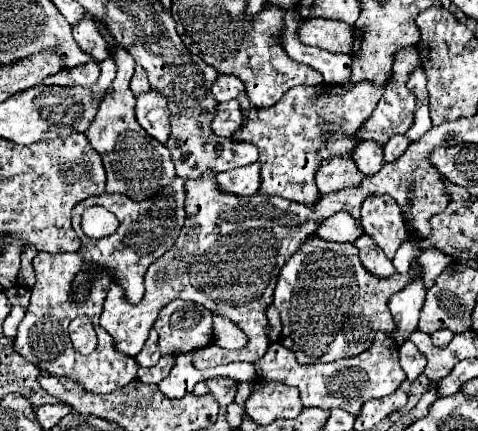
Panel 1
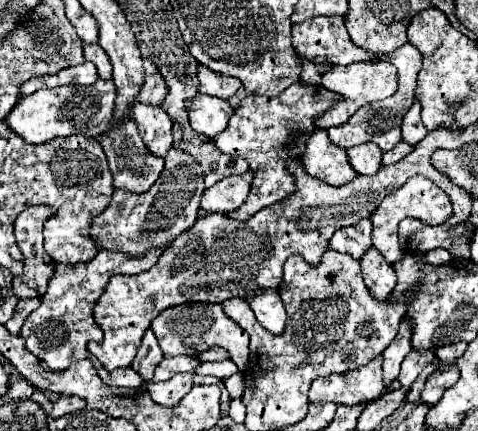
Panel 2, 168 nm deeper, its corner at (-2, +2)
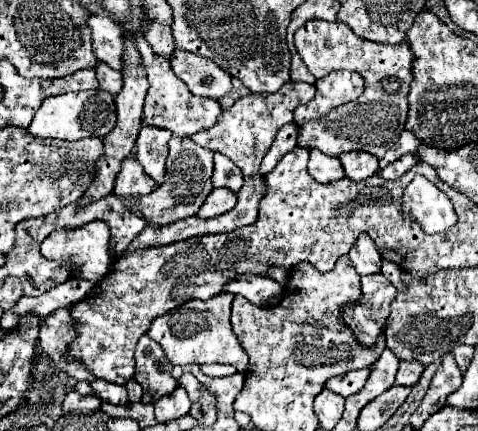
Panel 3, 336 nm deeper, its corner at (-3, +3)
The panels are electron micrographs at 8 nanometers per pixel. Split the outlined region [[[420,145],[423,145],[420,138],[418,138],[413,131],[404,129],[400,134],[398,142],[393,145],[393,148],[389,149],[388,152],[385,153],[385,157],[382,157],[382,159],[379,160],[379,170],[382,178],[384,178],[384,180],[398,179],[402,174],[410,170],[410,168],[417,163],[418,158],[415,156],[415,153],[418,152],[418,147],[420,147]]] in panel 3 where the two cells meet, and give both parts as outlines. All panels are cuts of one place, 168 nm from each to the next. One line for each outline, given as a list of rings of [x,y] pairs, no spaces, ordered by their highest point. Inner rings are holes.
[[[404,129],[400,134],[398,142],[393,145],[393,148],[389,149],[388,152],[385,153],[385,157],[382,157],[379,160],[379,170],[384,169],[386,164],[393,163],[402,155],[406,155],[408,153],[417,153],[418,147],[423,145],[423,142],[420,141],[420,138],[413,131],[409,131],[409,129]]]
[[[413,153],[402,155],[393,163],[386,164],[384,169],[380,171],[380,174],[384,180],[398,179],[406,171],[410,170],[415,163],[417,163],[417,156]]]

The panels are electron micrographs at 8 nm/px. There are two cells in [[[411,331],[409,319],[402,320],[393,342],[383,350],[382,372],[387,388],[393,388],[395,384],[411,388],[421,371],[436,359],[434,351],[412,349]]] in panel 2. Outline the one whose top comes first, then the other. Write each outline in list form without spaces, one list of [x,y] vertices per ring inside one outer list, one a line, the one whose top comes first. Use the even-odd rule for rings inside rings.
[[[409,319],[402,320],[393,342],[383,350],[382,372],[384,385],[387,388],[393,388],[397,384],[396,379],[399,377],[403,359],[411,352],[411,331],[412,327]]]
[[[411,349],[411,352],[403,359],[403,363],[400,366],[400,374],[396,379],[397,386],[411,388],[421,371],[433,363],[435,359],[436,353],[434,351],[416,351]]]

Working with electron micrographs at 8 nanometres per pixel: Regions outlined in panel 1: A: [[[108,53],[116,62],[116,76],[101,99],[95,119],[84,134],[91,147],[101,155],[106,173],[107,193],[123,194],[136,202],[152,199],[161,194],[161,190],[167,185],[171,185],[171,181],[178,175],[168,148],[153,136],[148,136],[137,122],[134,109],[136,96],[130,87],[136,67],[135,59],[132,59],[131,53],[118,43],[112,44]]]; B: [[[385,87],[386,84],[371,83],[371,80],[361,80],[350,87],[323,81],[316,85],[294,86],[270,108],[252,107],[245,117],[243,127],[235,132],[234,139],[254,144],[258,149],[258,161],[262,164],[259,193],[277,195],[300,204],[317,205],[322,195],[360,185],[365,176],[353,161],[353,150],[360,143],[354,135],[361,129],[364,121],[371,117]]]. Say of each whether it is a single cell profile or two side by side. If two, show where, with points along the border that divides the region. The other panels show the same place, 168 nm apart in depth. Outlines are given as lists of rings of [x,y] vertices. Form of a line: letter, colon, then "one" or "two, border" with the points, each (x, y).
A: one
B: two, border (351, 155), (334, 155), (319, 166), (314, 175), (314, 182), (321, 195)

